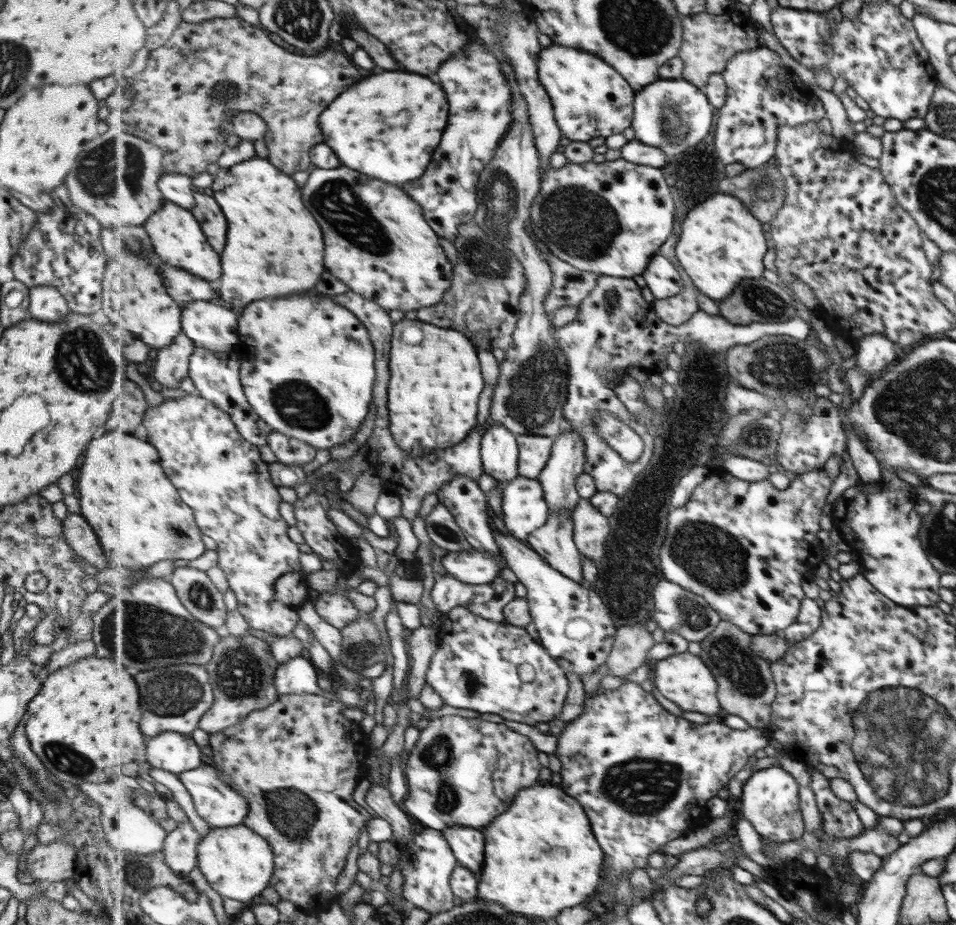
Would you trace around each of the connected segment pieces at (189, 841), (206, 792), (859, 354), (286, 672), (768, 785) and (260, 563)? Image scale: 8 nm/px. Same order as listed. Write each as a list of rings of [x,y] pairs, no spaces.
[[[191,820],[178,824],[177,829],[167,836],[163,850],[167,864],[183,879],[188,879],[190,872],[198,865],[198,846],[202,840]]]
[[[206,760],[204,765],[195,768],[195,770],[182,773],[178,778],[182,780],[185,788],[189,790],[197,812],[212,829],[238,827],[239,824],[248,822],[250,805],[247,798],[227,782],[227,778],[213,764],[213,761]]]
[[[873,334],[863,336],[857,344],[855,352],[856,364],[867,376],[879,372],[883,366],[888,366],[898,358],[898,352],[893,342],[885,340],[885,336]]]
[[[298,657],[289,659],[278,668],[276,674],[276,685],[280,694],[324,694],[324,691],[319,688],[317,684],[317,677],[321,674],[318,668],[313,664],[309,658]]]
[[[780,766],[759,769],[753,773],[744,786],[740,803],[742,815],[749,820],[762,838],[775,840],[779,843],[795,840],[803,834],[801,814],[797,806],[797,780],[789,776],[789,772]]]
[[[199,394],[173,399],[153,399],[145,414],[142,430],[145,430],[150,443],[161,452],[167,476],[171,476],[181,492],[183,502],[194,509],[195,518],[204,534],[217,542],[216,550],[220,558],[218,566],[226,574],[229,588],[237,595],[238,609],[252,628],[284,637],[290,635],[301,622],[295,608],[283,604],[276,596],[276,584],[286,572],[301,573],[310,581],[315,592],[340,590],[354,600],[360,611],[373,612],[377,608],[375,598],[359,592],[358,588],[342,589],[338,583],[340,574],[335,569],[305,573],[299,562],[301,550],[289,538],[289,524],[279,514],[279,504],[283,502],[283,498],[279,494],[279,488],[271,480],[270,464],[263,462],[259,447],[243,438],[229,413]]]

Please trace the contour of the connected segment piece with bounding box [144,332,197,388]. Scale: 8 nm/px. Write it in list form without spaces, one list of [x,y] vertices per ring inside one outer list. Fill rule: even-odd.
[[[183,332],[174,344],[157,352],[153,368],[144,376],[144,380],[154,386],[179,388],[181,380],[190,376],[190,358],[195,348],[195,342]]]

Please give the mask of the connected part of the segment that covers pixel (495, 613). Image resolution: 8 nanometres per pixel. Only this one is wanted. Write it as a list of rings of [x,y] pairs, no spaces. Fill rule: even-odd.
[[[431,540],[430,552],[432,553],[430,562],[434,583],[429,595],[431,602],[435,604],[436,610],[443,615],[451,612],[455,607],[465,607],[471,609],[471,612],[478,613],[479,616],[486,617],[487,620],[506,622],[506,606],[518,598],[515,583],[508,582],[500,575],[489,584],[474,585],[463,582],[455,575],[452,575],[443,565],[443,559],[449,554],[448,550],[437,547],[437,544]]]

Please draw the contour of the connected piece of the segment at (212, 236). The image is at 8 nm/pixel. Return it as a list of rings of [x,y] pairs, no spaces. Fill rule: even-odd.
[[[199,190],[195,198],[196,205],[191,209],[191,212],[198,217],[211,246],[217,252],[223,252],[223,248],[227,244],[227,224],[229,222],[225,218],[221,206],[217,204],[217,200],[213,196],[208,196]]]

